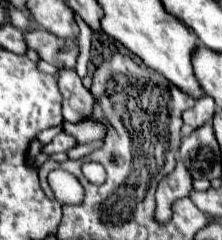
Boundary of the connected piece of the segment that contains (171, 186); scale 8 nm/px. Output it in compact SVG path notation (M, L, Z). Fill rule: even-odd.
M177 162L175 172L171 172L169 176L165 176L159 182L157 188L157 208L155 208L155 220L159 224L169 222L171 218L171 206L175 200L189 196L189 192L193 190L193 178L187 172L187 168L183 166L183 162Z

